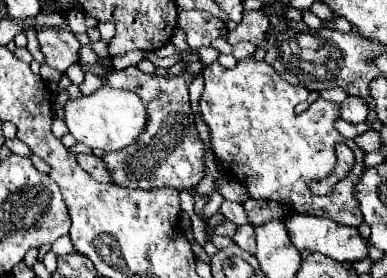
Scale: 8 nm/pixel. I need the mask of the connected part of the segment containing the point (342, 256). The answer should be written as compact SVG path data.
M293 215L287 219L287 231L291 235L293 245L299 251L319 251L327 257L333 257L335 261L361 261L369 255L369 243L367 239L355 229L355 227L345 227L337 225L329 219L323 217L311 217L311 215Z

